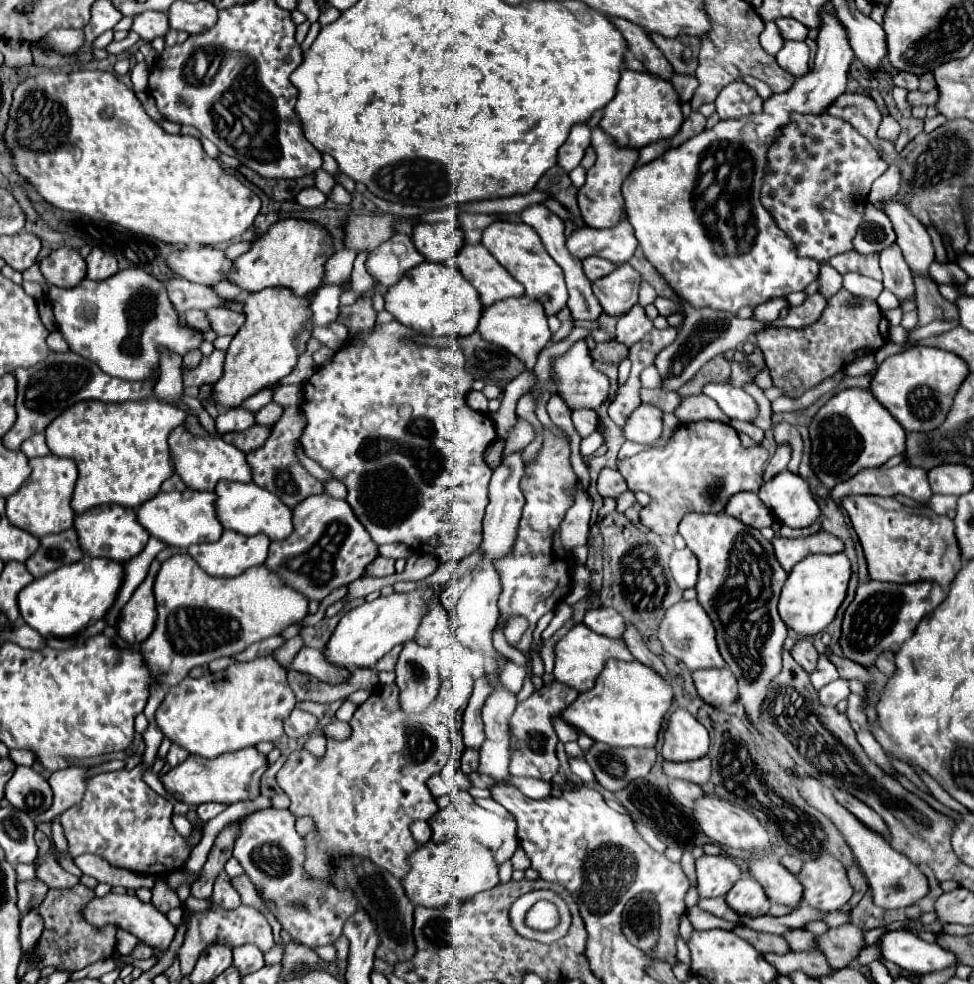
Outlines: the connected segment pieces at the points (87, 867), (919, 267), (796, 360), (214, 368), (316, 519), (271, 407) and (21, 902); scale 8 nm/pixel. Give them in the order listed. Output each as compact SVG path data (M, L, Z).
M80 855L74 859L74 863L82 869L84 875L90 875L94 879L98 879L100 883L108 883L108 885L122 885L126 889L138 889L138 887L152 887L152 881L154 877L150 875L138 875L138 873L132 873L132 871L126 871L126 869L118 869L118 867L112 867L108 861L104 861L102 857L98 855Z
M890 197L882 201L886 215L890 217L896 233L896 243L904 253L904 259L914 275L930 277L930 265L934 263L934 247L926 227L906 209L900 199Z
M840 289L836 295L832 295L828 299L822 317L804 329L770 327L756 333L756 343L764 353L766 367L772 375L774 385L784 389L792 399L800 397L810 387L818 385L844 365L852 363L860 353L878 351L886 341L888 341L888 321L882 309L878 307L876 299L864 299L856 295L852 297L846 289Z
M214 349L214 353L210 357L204 357L202 363L190 371L184 371L184 385L190 387L190 385L196 385L196 387L202 387L202 385L214 385L220 375L224 373L224 359L226 359L226 351L222 349Z
M312 495L292 507L294 531L288 539L272 541L266 569L276 573L288 587L300 591L308 601L322 603L334 589L362 577L364 567L378 555L378 545L356 521L344 499Z
M268 403L264 409L260 409L260 411L256 413L256 423L270 427L270 425L274 425L274 423L280 419L282 411L284 411L284 409L280 409L280 405Z
M40 879L18 883L18 909L20 909L20 913L26 913L30 909L38 909L46 891L48 891L48 885L40 883Z

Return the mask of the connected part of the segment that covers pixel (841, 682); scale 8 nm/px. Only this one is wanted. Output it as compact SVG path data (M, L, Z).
M836 679L836 683L828 683L818 691L820 705L824 707L836 707L842 699L848 699L848 695L850 695L850 689L846 679Z

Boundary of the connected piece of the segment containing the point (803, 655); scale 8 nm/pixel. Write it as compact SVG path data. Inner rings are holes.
M800 639L796 641L794 649L792 649L792 657L796 659L796 663L806 671L812 673L816 669L818 663L818 651L814 649L814 645L808 639Z

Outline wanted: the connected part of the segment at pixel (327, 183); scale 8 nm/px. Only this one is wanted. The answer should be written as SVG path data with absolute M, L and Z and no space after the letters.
M320 167L320 171L316 173L316 187L322 191L322 193L326 193L328 195L328 191L334 187L334 179L332 179L332 175L330 173L326 173L322 167Z

